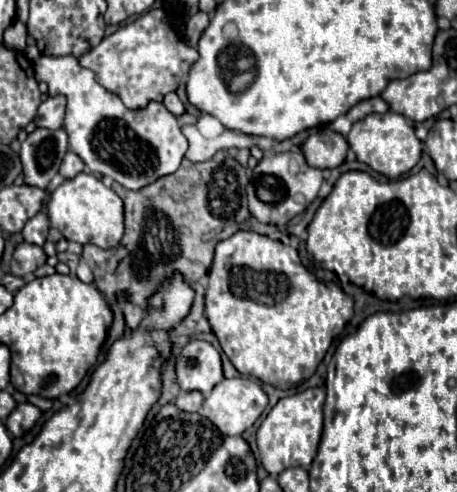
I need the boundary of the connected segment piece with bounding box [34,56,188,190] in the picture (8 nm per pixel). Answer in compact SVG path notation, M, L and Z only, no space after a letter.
M40 56L40 60L34 64L38 82L48 84L50 96L66 96L66 118L64 118L64 130L68 134L68 148L76 152L84 164L92 170L92 174L110 176L112 180L120 182L128 190L140 190L152 182L156 182L160 176L174 174L188 150L188 140L180 132L178 120L174 114L166 110L160 102L150 102L146 108L130 110L122 104L122 100L108 92L104 86L100 86L92 74L92 70L82 68L74 56Z

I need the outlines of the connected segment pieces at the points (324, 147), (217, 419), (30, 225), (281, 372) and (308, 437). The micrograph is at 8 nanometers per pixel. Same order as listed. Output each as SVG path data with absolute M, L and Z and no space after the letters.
M324 128L312 136L302 146L306 162L312 168L338 168L346 160L348 142L342 134L334 132L332 128Z
M224 378L222 382L218 382L212 390L212 394L204 400L200 414L204 418L208 418L222 434L226 436L238 436L242 434L246 428L250 428L260 414L264 412L264 408L268 406L268 396L264 394L264 390L260 388L260 384L252 378Z
M38 212L34 218L30 218L26 222L26 226L22 228L22 236L28 244L36 244L36 246L42 246L46 242L46 234L48 234L48 228L50 228L50 222L48 222L48 216L46 212Z
M236 232L216 246L212 262L212 278L206 288L206 318L218 336L218 342L240 374L254 376L280 390L288 390L308 380L322 362L332 340L344 330L352 318L352 298L336 284L322 284L308 272L298 252L278 240L256 232Z
M324 386L308 388L304 392L278 400L278 404L262 420L258 428L258 450L260 450L262 466L268 470L270 476L278 476L282 470L292 468L292 466L310 468L318 450L320 434L322 434L324 398L326 398Z

